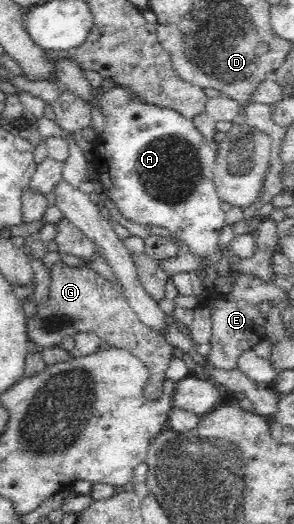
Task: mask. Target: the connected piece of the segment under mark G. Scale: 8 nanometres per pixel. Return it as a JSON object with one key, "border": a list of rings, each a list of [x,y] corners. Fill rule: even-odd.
{"border":[[[61,260],[50,270],[49,293],[38,303],[37,313],[26,319],[29,340],[43,349],[60,345],[63,338],[75,336],[77,333],[95,333],[102,341],[108,342],[111,348],[125,349],[138,357],[150,373],[144,394],[150,400],[159,397],[167,366],[173,358],[174,347],[167,342],[166,337],[140,321],[119,284],[103,279],[86,266],[68,267]]]}

